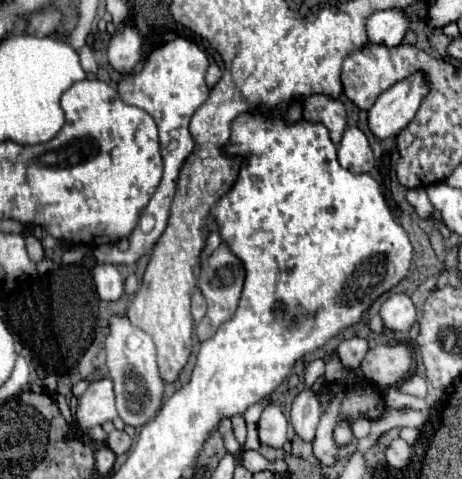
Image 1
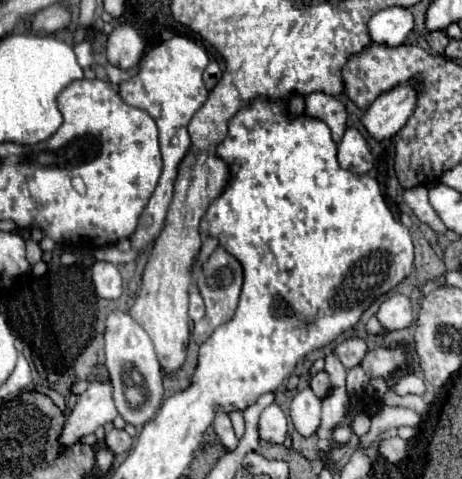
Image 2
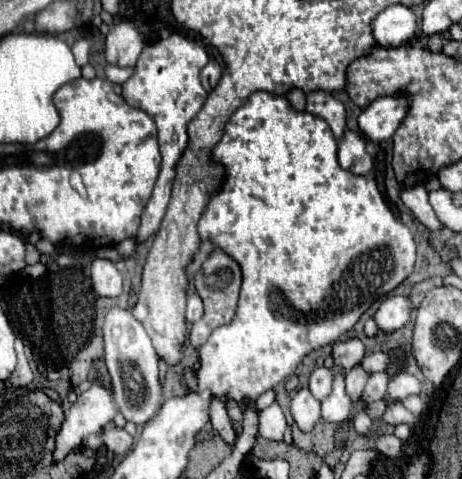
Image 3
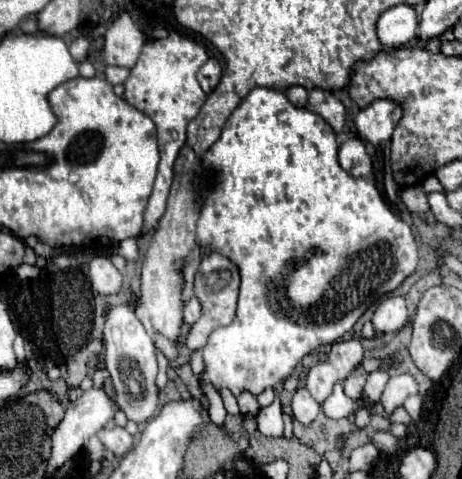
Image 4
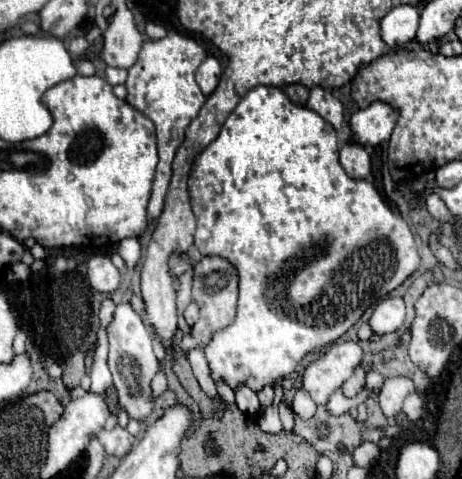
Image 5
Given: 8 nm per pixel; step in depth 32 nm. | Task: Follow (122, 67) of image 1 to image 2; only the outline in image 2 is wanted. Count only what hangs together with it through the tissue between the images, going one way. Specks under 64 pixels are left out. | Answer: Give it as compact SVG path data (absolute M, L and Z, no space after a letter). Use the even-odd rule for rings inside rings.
M118 24L114 32L108 36L106 56L108 62L116 68L136 66L142 58L142 52L144 52L144 42L140 34L128 24Z

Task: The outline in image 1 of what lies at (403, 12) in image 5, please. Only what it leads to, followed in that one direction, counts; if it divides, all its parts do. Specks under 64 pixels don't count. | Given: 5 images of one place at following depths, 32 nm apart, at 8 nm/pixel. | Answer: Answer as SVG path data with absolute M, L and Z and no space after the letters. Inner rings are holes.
M382 10L374 12L366 20L366 34L372 44L384 46L398 46L408 30L410 18L406 18L398 10Z

